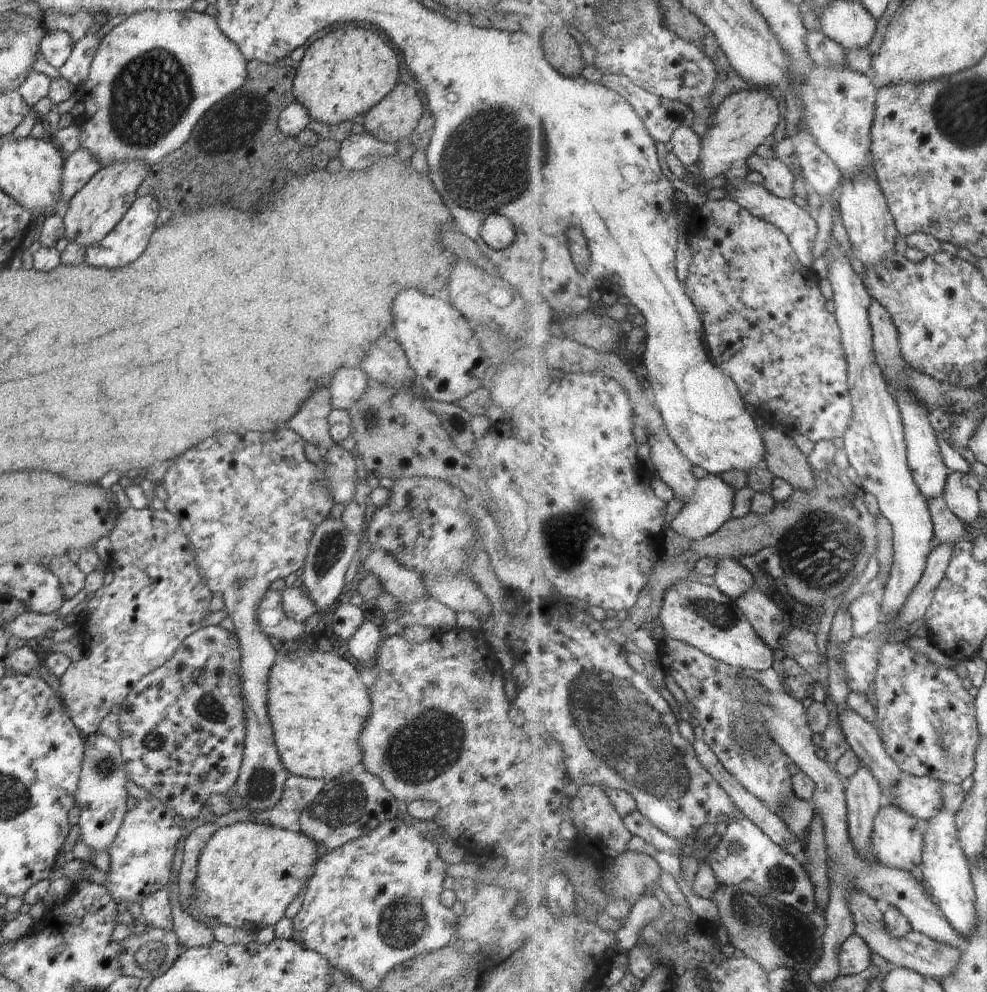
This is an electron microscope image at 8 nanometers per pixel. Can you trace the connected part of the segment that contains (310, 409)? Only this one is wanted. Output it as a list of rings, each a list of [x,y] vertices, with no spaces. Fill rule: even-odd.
[[[329,386],[317,388],[285,426],[325,452],[336,444],[330,436],[327,419],[332,409]]]

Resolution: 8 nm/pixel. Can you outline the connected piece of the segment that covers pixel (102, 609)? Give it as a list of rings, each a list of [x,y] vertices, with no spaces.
[[[130,507],[120,514],[116,526],[111,530],[109,537],[114,548],[106,571],[112,571],[112,574],[114,574],[113,580],[108,585],[102,585],[94,594],[92,594],[86,608],[77,614],[77,623],[75,626],[78,628],[78,635],[83,640],[84,656],[80,661],[71,661],[66,672],[55,681],[60,681],[61,698],[63,699],[64,708],[66,708],[68,716],[76,725],[76,728],[82,732],[84,737],[98,733],[98,725],[104,720],[104,717],[110,713],[112,707],[120,706],[124,702],[126,696],[128,696],[128,693],[132,690],[132,687],[143,676],[150,674],[153,670],[166,664],[166,662],[172,658],[172,655],[176,652],[176,649],[180,644],[183,643],[183,640],[187,636],[194,634],[194,632],[203,626],[203,621],[211,612],[208,608],[210,608],[213,592],[211,591],[211,588],[208,588],[208,585],[203,580],[203,576],[199,573],[199,564],[196,562],[194,547],[183,533],[179,520],[167,508],[160,510],[151,507],[148,507],[147,509],[135,509],[134,507]]]

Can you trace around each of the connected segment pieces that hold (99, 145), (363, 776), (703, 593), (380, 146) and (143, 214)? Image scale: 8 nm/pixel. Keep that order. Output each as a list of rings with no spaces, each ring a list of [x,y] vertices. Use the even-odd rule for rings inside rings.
[[[192,9],[185,10],[184,12],[161,13],[144,11],[127,17],[121,24],[114,26],[99,42],[86,80],[74,90],[80,106],[76,118],[76,124],[78,124],[81,132],[80,146],[88,149],[104,167],[111,165],[113,162],[126,160],[139,160],[148,164],[155,163],[167,154],[174,152],[176,148],[180,148],[190,138],[189,134],[208,108],[212,108],[212,105],[222,100],[223,96],[228,96],[229,92],[236,92],[236,88],[242,88],[247,75],[247,62],[236,44],[227,36],[224,36],[215,17],[205,12],[199,13],[192,11]]]
[[[362,764],[356,765],[349,773],[326,782],[316,800],[300,813],[301,832],[331,851],[367,835],[384,821],[396,819],[398,801],[377,776],[371,775]]]
[[[696,576],[680,581],[666,593],[657,615],[666,636],[687,642],[718,660],[748,670],[770,670],[774,649],[759,635],[749,616],[717,584],[702,584]]]
[[[354,134],[341,142],[338,160],[351,171],[364,171],[381,158],[393,155],[398,147],[395,143],[385,143],[371,134]]]
[[[153,196],[137,197],[112,232],[100,242],[85,248],[85,263],[96,268],[122,268],[138,260],[148,246],[150,235],[156,230],[158,214],[160,214],[159,204]]]

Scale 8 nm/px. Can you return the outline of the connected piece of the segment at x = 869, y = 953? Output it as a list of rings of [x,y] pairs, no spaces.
[[[858,933],[852,935],[843,946],[841,954],[841,974],[859,975],[872,966],[874,952],[871,945]]]

